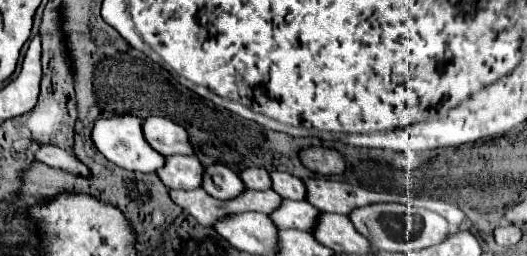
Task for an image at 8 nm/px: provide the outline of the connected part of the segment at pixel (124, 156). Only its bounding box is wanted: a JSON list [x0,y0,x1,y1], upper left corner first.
[92,114,164,172]

